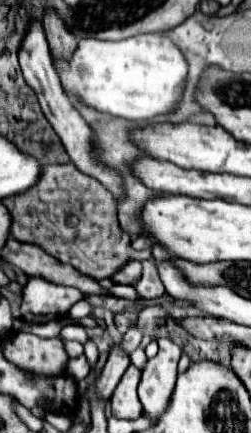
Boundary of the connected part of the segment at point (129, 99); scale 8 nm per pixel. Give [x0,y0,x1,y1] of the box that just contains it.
[58,31,188,121]

